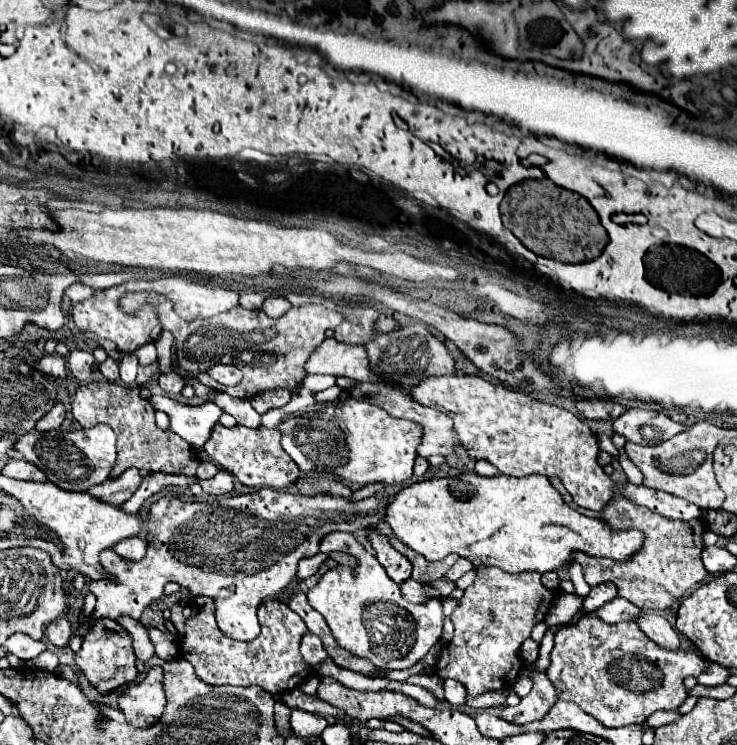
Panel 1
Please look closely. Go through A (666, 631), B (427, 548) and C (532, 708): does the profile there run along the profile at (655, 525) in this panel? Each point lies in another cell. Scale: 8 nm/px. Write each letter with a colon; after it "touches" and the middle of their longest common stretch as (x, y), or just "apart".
A: touches (649, 610)
B: touches (603, 522)
C: apart

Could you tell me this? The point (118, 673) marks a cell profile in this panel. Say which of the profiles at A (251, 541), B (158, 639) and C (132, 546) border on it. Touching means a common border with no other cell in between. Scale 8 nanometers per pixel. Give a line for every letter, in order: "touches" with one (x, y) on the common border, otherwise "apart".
A: touches (107, 618)
B: apart
C: apart

